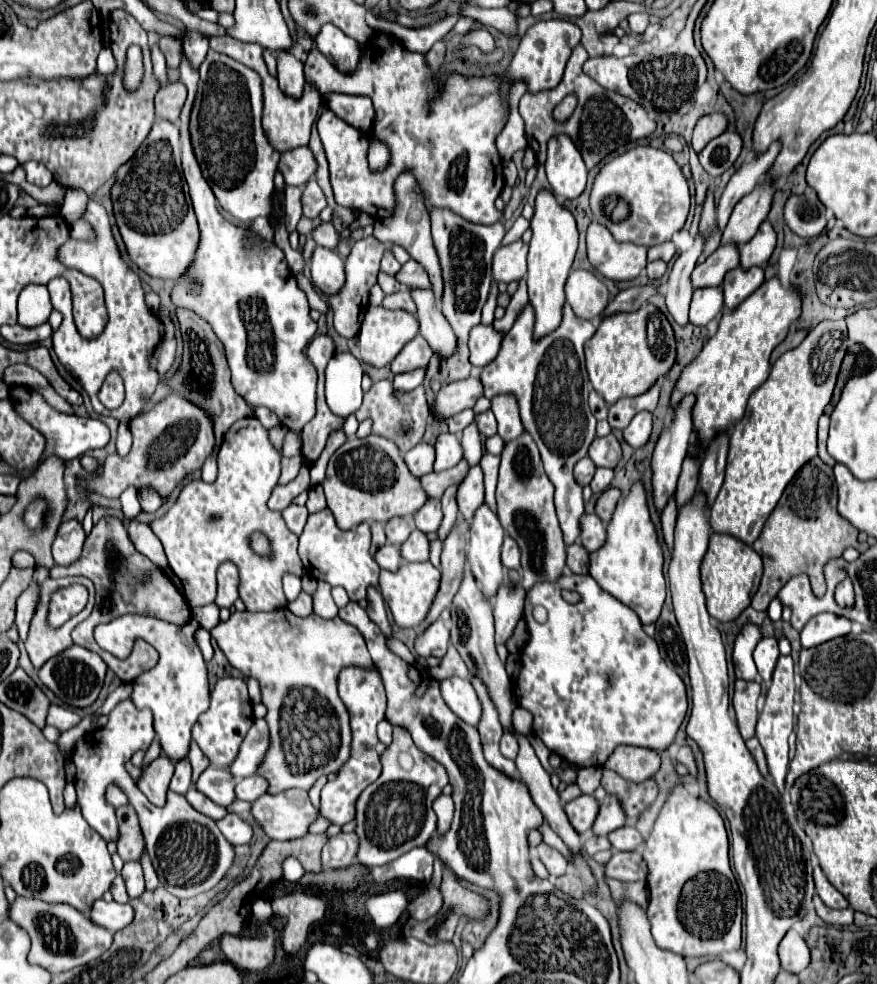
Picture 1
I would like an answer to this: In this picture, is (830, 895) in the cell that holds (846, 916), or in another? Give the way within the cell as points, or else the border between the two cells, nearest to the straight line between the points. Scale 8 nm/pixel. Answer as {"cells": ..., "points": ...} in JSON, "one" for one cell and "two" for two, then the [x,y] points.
{"cells":"two","points":[[817,894],[820,896],[820,899],[825,903],[825,906],[830,907],[830,909],[843,910],[849,907]]}

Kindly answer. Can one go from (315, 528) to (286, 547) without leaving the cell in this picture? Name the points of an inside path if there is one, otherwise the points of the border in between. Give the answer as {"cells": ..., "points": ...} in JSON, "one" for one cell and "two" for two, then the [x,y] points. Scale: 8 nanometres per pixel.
{"cells":"two","points":[[299,536],[298,555],[300,556],[302,563],[304,564],[306,573]]}

